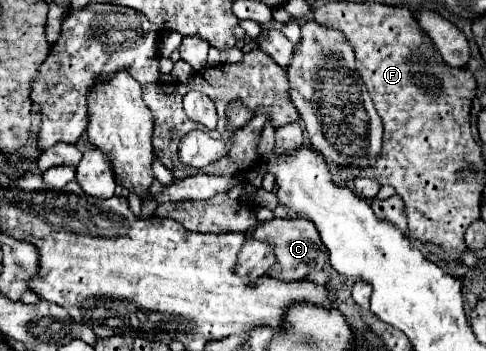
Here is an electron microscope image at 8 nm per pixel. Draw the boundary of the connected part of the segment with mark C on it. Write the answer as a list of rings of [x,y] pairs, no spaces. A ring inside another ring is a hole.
[[[276,217],[272,221],[260,223],[252,231],[254,239],[258,241],[270,241],[274,243],[274,253],[276,253],[276,265],[272,265],[270,273],[278,279],[304,279],[310,273],[318,273],[324,269],[328,261],[326,245],[322,245],[322,239],[318,237],[318,231],[312,221],[306,221],[304,217],[292,217],[292,219],[282,219]]]

